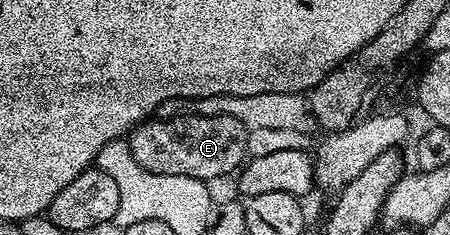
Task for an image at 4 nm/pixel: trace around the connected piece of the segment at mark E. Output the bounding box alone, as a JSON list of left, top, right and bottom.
[126,111,249,182]

